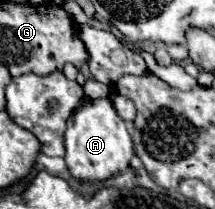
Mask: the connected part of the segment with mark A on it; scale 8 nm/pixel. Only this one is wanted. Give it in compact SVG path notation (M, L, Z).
M108 96L86 102L74 110L66 126L66 164L72 176L80 180L106 180L116 172L128 168L134 154L132 138L126 130L126 122L118 116Z

